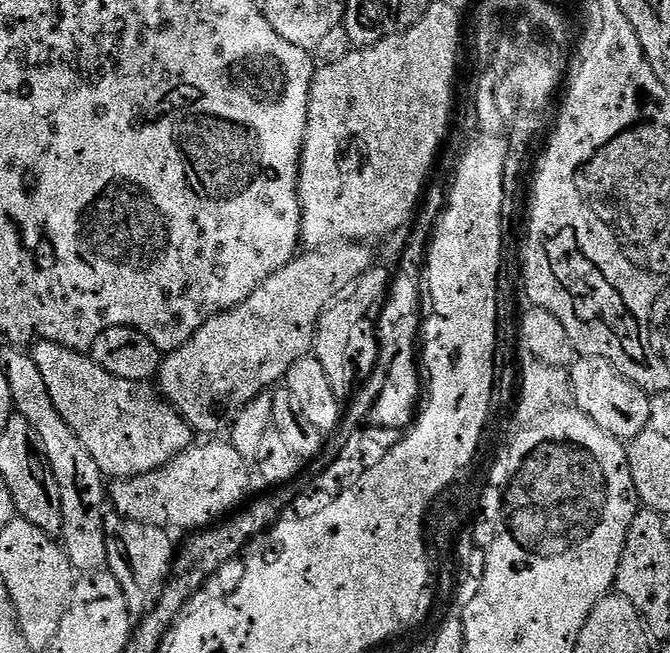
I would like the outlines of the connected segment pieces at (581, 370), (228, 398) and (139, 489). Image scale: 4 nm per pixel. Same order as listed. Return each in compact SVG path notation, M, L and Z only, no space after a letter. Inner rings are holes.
M580 356L572 363L572 398L575 407L580 409L586 418L590 418L606 434L621 442L631 442L638 434L651 425L650 406L652 396L634 382L630 382L606 358L597 356Z
M340 241L324 249L306 250L304 254L294 256L290 263L272 274L243 302L210 317L181 348L175 348L161 359L158 373L160 395L197 433L220 432L223 428L225 431L249 402L279 385L291 366L311 353L316 327L325 309L373 267L374 260L368 247L362 242Z
M224 442L224 444L204 444L199 448L199 446L193 447L191 450L184 453L183 456L177 456L172 463L167 464L165 468L160 468L157 472L147 472L144 476L129 476L127 478L120 478L115 481L116 484L111 485L110 488L110 508L120 515L119 519L124 522L131 522L136 526L143 526L149 524L155 528L162 528L165 530L173 530L172 528L188 528L187 530L203 530L227 517L229 514L235 513L237 509L245 503L242 498L242 493L246 489L246 475L245 470L240 463L240 457L237 456L237 451L234 450L234 446L230 442Z

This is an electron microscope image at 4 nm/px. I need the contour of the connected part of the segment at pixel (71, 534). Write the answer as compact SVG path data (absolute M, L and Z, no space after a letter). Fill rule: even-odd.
M12 350L12 353L5 358L2 364L2 371L6 374L6 382L10 382L10 394L12 395L12 407L26 422L30 422L32 434L39 451L42 453L52 477L58 482L58 498L62 502L62 547L68 556L68 561L72 563L73 569L77 573L83 574L94 572L96 569L103 569L108 563L108 550L110 547L110 536L104 533L104 508L106 512L106 477L100 471L98 462L90 458L90 450L82 446L82 442L66 426L62 414L54 410L54 402L50 402L50 390L46 390L46 382L42 378L42 373L38 371L38 366L32 361L31 355L24 356L20 350Z

